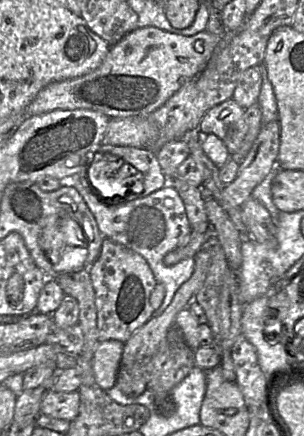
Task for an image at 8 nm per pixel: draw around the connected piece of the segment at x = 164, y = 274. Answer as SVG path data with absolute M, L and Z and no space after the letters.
M85 176L70 179L69 185L73 186L85 201L103 238L132 250L147 261L157 283L165 287L163 302L153 312L152 317L161 315L172 302L180 286L190 279L195 266L194 258L187 258L173 266L166 266L163 261L165 255L183 244L192 231L184 203L177 190L167 184L144 198L128 202L105 202L90 188Z

